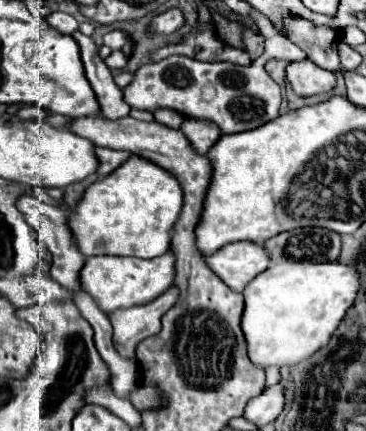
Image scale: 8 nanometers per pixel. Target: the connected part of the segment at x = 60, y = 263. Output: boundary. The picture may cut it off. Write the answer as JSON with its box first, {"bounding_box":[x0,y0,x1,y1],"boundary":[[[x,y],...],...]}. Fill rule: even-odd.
{"bounding_box":[16,195,84,287],"boundary":[[[20,195],[16,199],[16,209],[32,225],[32,229],[36,229],[36,233],[40,235],[42,245],[52,253],[52,257],[54,257],[54,263],[52,263],[52,269],[50,269],[52,279],[58,281],[58,283],[62,283],[64,287],[74,287],[74,279],[78,279],[78,271],[82,269],[84,255],[80,255],[76,251],[76,245],[72,241],[72,233],[70,233],[70,229],[66,225],[68,215],[62,209],[54,207],[54,205],[46,205],[44,201],[36,199],[34,195]]]}

